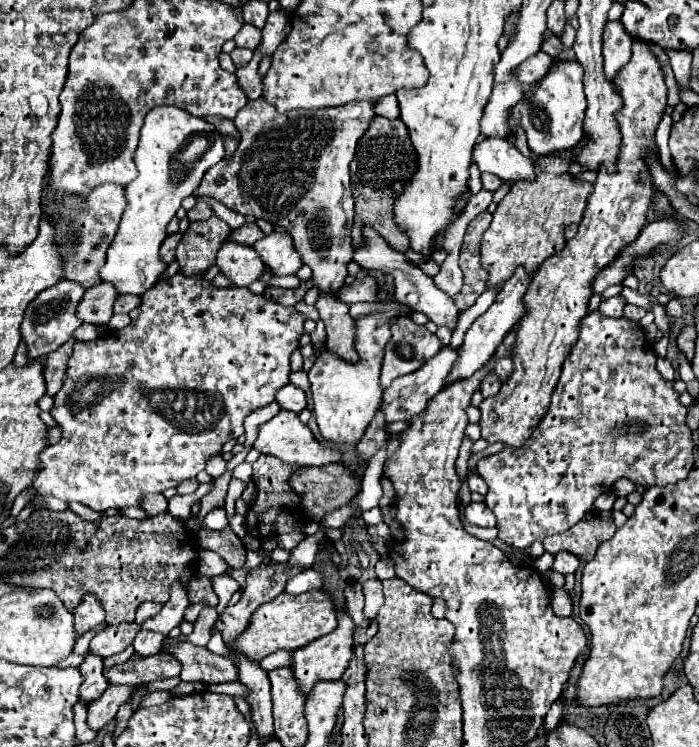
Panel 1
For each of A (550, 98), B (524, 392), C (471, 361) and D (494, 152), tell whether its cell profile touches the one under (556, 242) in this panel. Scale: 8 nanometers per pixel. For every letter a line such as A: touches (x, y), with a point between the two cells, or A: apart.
A: touches (563, 153)
B: touches (550, 257)
C: touches (514, 273)
D: touches (526, 179)

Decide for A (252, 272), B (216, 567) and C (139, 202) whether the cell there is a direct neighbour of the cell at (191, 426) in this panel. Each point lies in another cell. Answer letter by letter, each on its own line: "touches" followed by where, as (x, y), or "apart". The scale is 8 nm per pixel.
A: touches (240, 286)
B: apart
C: touches (150, 287)

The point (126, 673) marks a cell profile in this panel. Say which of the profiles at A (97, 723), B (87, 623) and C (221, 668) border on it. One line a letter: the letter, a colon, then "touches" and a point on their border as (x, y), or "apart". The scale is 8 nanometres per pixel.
A: touches (121, 685)
B: apart
C: touches (172, 655)

